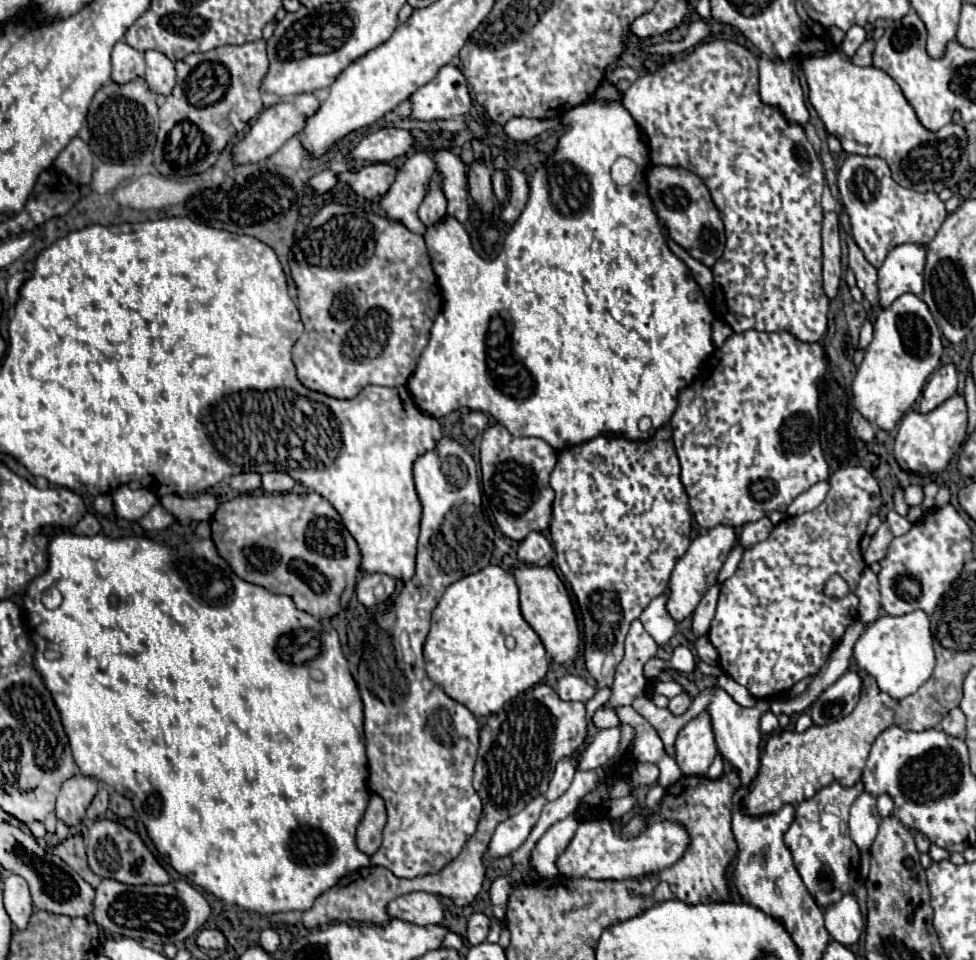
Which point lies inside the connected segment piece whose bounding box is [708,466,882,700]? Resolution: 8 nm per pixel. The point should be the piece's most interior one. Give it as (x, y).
(773, 626)

